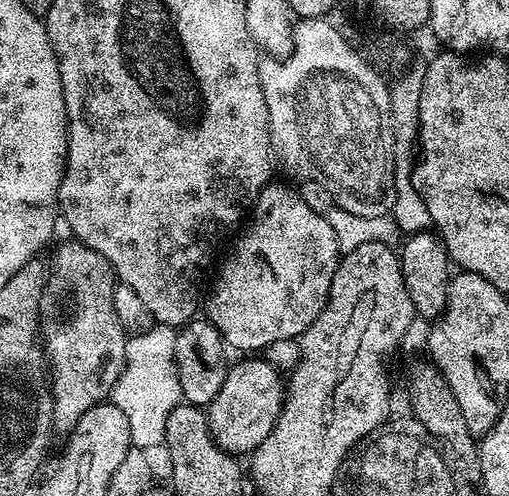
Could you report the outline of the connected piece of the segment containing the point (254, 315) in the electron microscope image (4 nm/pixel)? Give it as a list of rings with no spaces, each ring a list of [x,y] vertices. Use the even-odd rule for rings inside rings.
[[[269,181],[265,183],[264,188],[258,193],[256,202],[250,211],[250,218],[247,220],[248,228],[241,233],[236,239],[236,244],[232,247],[232,252],[224,259],[224,264],[220,267],[220,276],[216,279],[216,284],[212,287],[212,292],[206,295],[206,318],[208,322],[214,325],[214,329],[218,329],[218,333],[224,338],[225,344],[229,348],[232,347],[236,351],[244,351],[240,353],[260,353],[263,352],[272,341],[279,341],[283,338],[292,338],[299,340],[304,334],[304,330],[313,323],[318,317],[318,313],[322,311],[328,303],[328,294],[330,293],[330,281],[334,281],[334,273],[336,266],[341,261],[342,254],[339,249],[338,237],[335,231],[330,227],[330,221],[326,215],[314,213],[314,209],[310,209],[310,205],[306,205],[306,201],[302,201],[299,190],[295,186],[287,187],[284,183],[276,183],[277,181]]]

